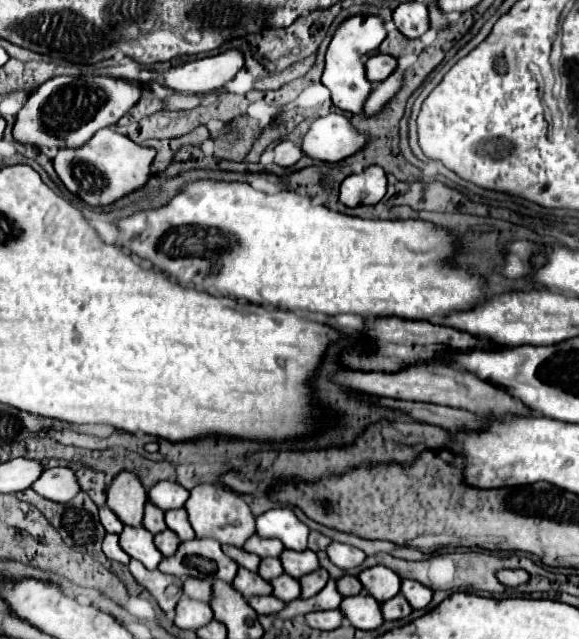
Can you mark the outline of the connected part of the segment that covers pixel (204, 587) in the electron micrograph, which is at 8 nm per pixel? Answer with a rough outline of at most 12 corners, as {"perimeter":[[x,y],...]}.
{"perimeter":[[185,581],[183,593],[195,601],[211,603],[209,581]]}

